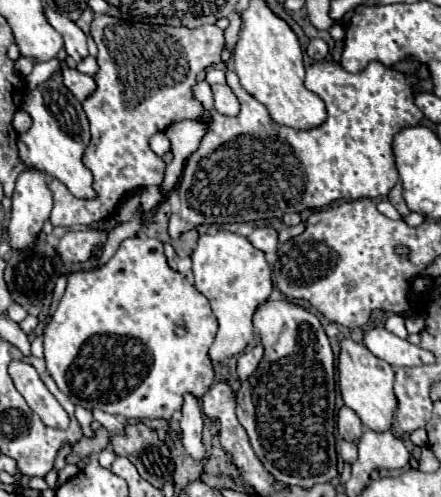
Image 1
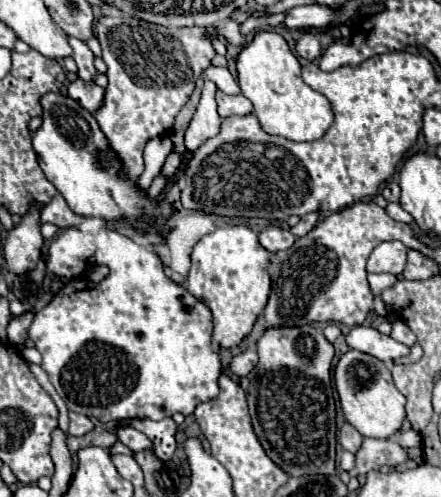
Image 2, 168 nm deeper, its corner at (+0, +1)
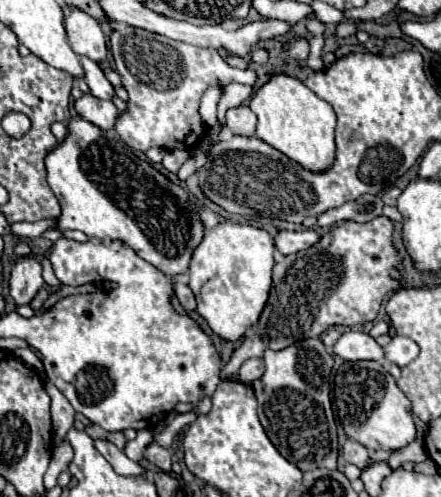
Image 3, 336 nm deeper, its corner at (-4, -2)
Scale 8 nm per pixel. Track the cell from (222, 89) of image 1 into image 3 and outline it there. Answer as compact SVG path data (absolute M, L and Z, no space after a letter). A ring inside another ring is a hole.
M238 106L238 108L230 108L226 112L226 126L232 130L232 134L238 136L254 136L256 134L256 114L246 106Z

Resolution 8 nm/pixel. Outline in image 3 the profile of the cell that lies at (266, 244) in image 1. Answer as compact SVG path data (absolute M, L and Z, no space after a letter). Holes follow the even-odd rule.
M282 230L276 238L276 248L282 254L294 254L300 250L306 250L308 246L314 246L322 236L314 230L302 230L302 232L288 232Z

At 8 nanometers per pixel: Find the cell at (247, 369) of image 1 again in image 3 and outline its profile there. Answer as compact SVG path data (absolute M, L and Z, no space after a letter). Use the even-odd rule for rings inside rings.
M252 358L252 360L246 360L246 362L240 366L238 380L244 382L244 384L252 384L252 382L258 380L262 374L264 374L264 362L258 360L258 358Z

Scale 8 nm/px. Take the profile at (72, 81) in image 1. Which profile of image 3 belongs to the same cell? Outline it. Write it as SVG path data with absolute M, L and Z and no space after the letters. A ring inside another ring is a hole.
M84 94L80 100L76 100L74 108L78 116L82 116L86 122L92 122L104 132L112 130L118 118L118 108L110 100L100 100L92 94Z

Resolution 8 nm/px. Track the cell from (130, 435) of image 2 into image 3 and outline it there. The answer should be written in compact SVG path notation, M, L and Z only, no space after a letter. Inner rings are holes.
M150 444L144 450L144 458L150 460L154 466L158 466L164 472L172 472L172 450L166 450L158 444Z

